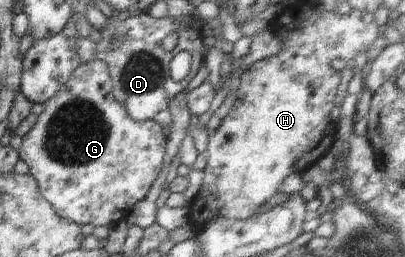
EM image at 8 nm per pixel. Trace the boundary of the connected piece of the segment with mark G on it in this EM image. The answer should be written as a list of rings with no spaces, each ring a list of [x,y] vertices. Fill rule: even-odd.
[[[99,57],[99,59],[95,61],[82,63],[74,70],[69,81],[62,85],[60,92],[45,102],[45,109],[43,113],[38,115],[37,123],[28,131],[28,134],[23,136],[19,158],[28,164],[28,174],[32,175],[38,183],[39,194],[56,209],[57,214],[62,218],[73,223],[78,223],[79,225],[92,224],[92,226],[95,227],[112,227],[117,222],[127,221],[128,216],[134,208],[134,204],[142,200],[142,198],[148,194],[152,183],[156,180],[158,172],[162,168],[162,162],[164,162],[164,154],[166,154],[166,140],[168,138],[166,130],[167,128],[153,119],[137,121],[126,112],[124,105],[118,102],[117,98],[114,98],[113,82],[112,77],[109,75],[108,65],[103,57]]]

